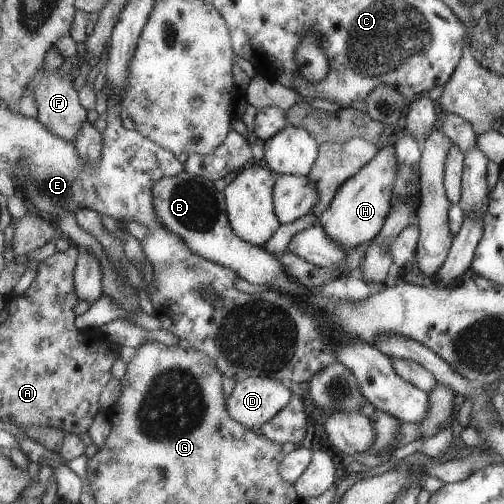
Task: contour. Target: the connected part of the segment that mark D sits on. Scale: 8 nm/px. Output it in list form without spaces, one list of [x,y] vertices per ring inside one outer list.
[[[249,377],[235,384],[226,398],[226,410],[241,424],[259,429],[291,402],[291,396],[293,392],[282,380]]]

